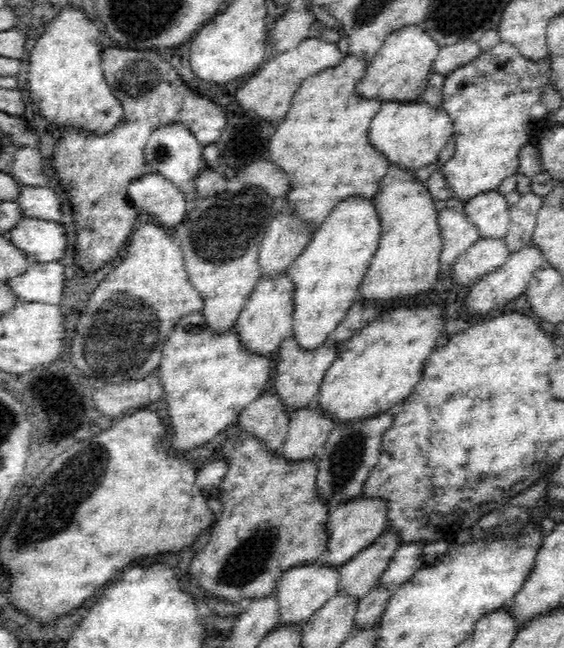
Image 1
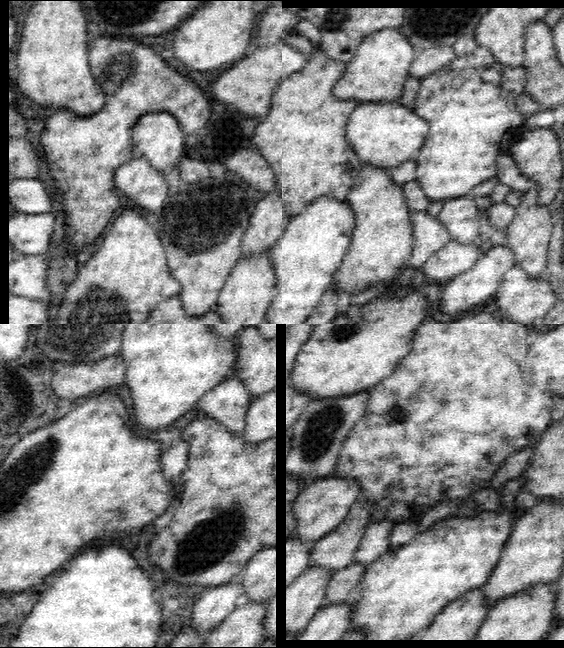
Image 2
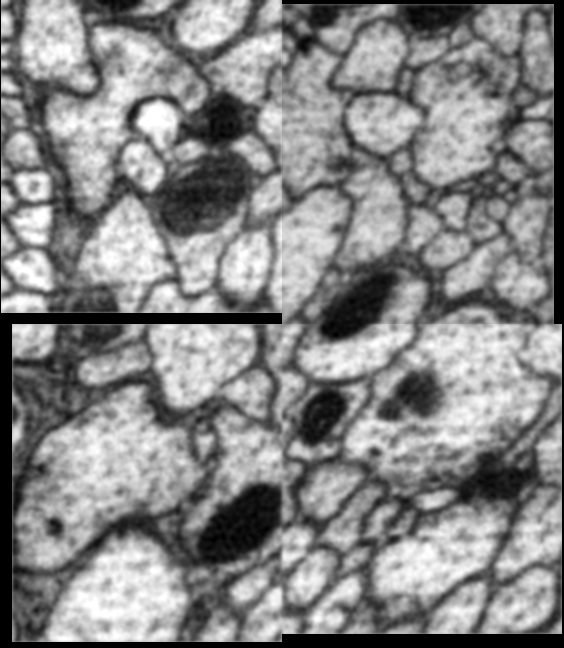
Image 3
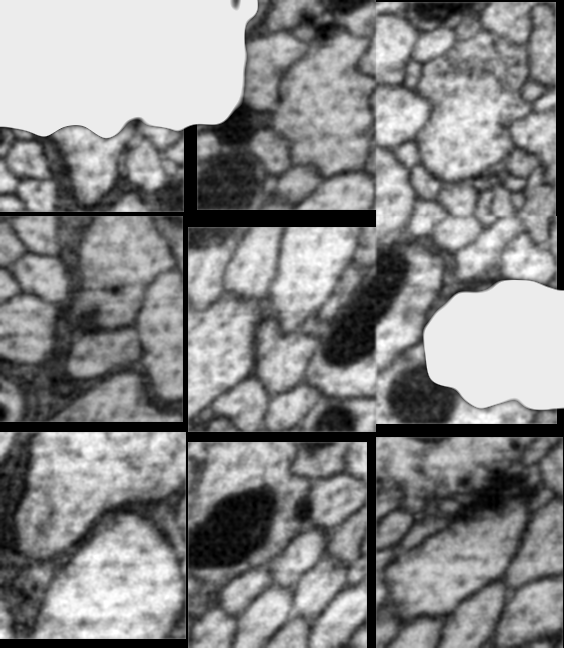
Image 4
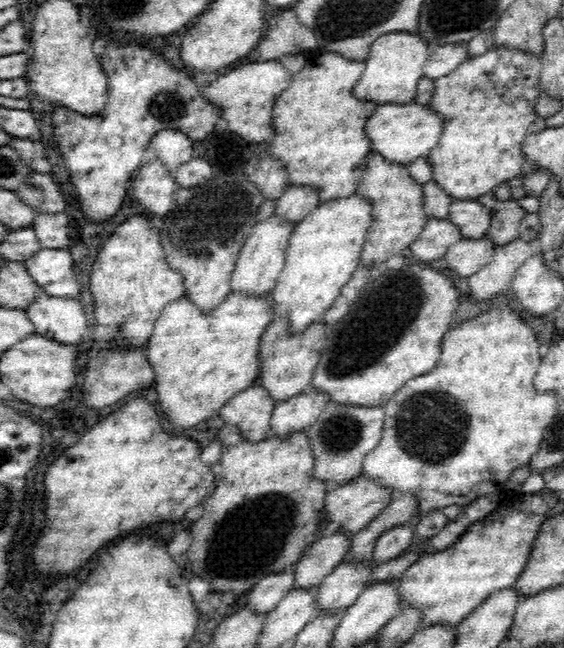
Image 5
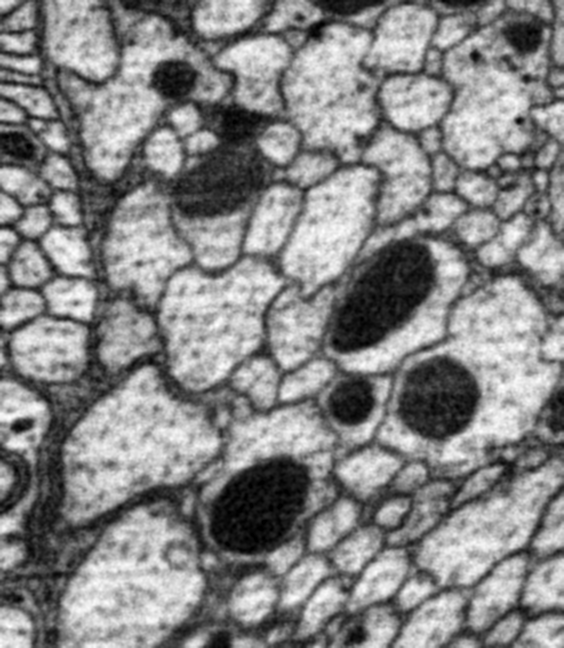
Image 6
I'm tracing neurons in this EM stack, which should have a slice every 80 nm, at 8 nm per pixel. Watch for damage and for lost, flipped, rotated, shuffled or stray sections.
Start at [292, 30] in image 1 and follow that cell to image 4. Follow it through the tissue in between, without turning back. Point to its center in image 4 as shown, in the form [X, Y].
[295, 6]

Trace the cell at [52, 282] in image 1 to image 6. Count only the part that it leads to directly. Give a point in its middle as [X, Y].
[72, 299]

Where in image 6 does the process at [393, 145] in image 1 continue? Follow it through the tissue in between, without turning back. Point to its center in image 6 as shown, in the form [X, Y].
[412, 103]

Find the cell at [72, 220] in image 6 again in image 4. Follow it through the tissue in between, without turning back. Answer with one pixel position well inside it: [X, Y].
[41, 197]

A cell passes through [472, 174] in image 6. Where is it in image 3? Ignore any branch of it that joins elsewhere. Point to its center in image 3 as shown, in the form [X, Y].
[454, 208]

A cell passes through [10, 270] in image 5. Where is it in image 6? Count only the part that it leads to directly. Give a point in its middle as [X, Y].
[29, 269]

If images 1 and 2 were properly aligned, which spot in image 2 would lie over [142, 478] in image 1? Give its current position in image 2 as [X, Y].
[94, 468]

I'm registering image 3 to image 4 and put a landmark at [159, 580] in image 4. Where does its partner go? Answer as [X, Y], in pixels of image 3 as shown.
[174, 583]

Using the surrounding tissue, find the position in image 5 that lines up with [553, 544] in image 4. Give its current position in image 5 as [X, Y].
[553, 562]

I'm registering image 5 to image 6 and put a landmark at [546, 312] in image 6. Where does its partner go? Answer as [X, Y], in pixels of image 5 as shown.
[544, 335]

